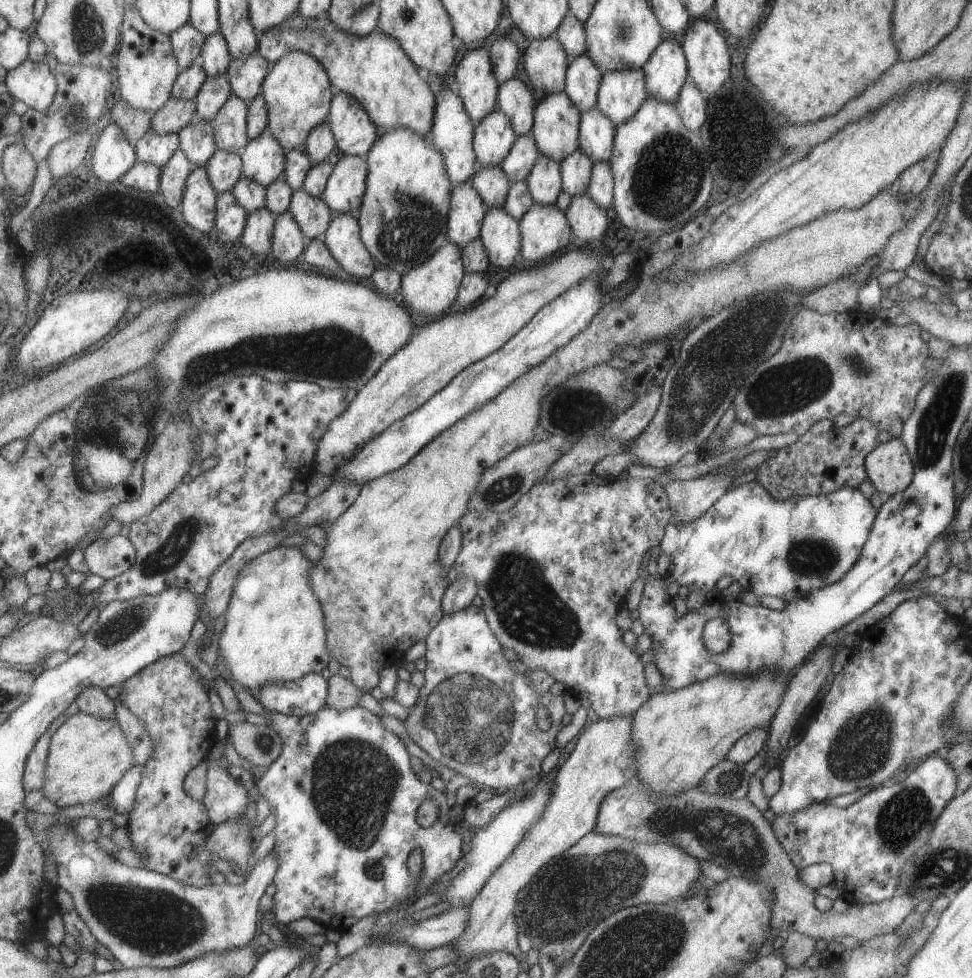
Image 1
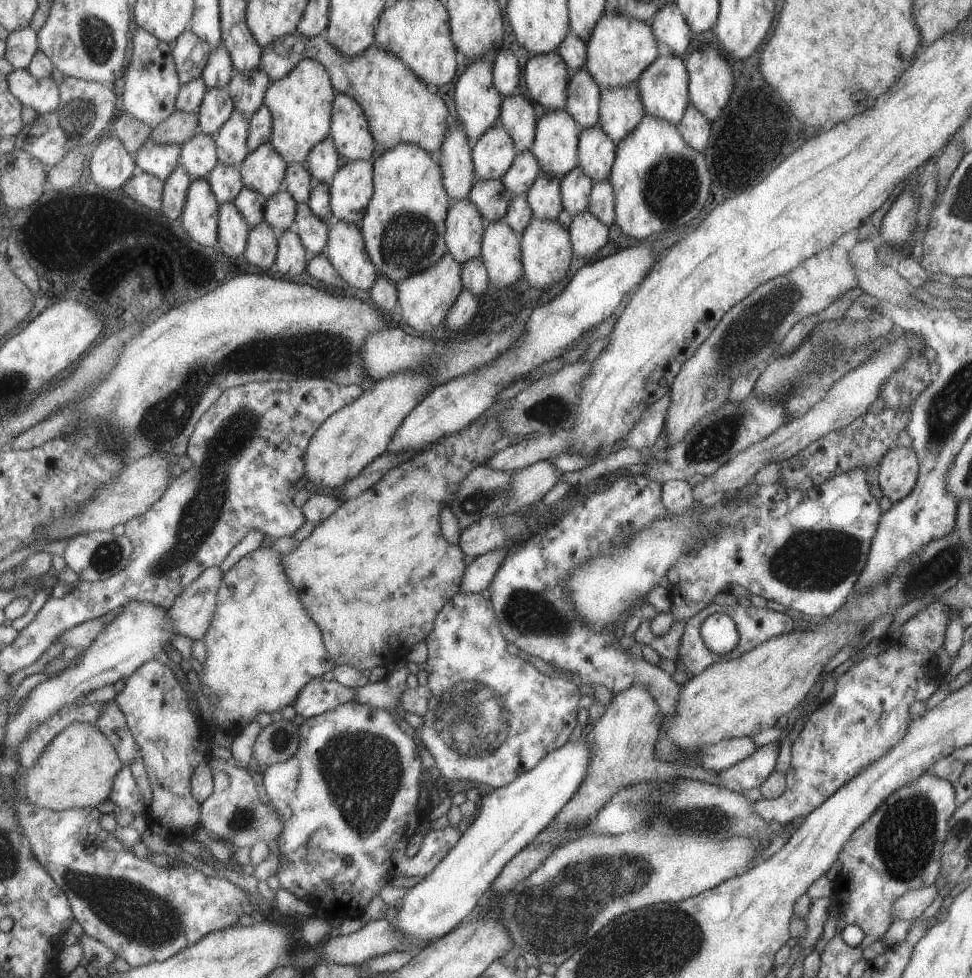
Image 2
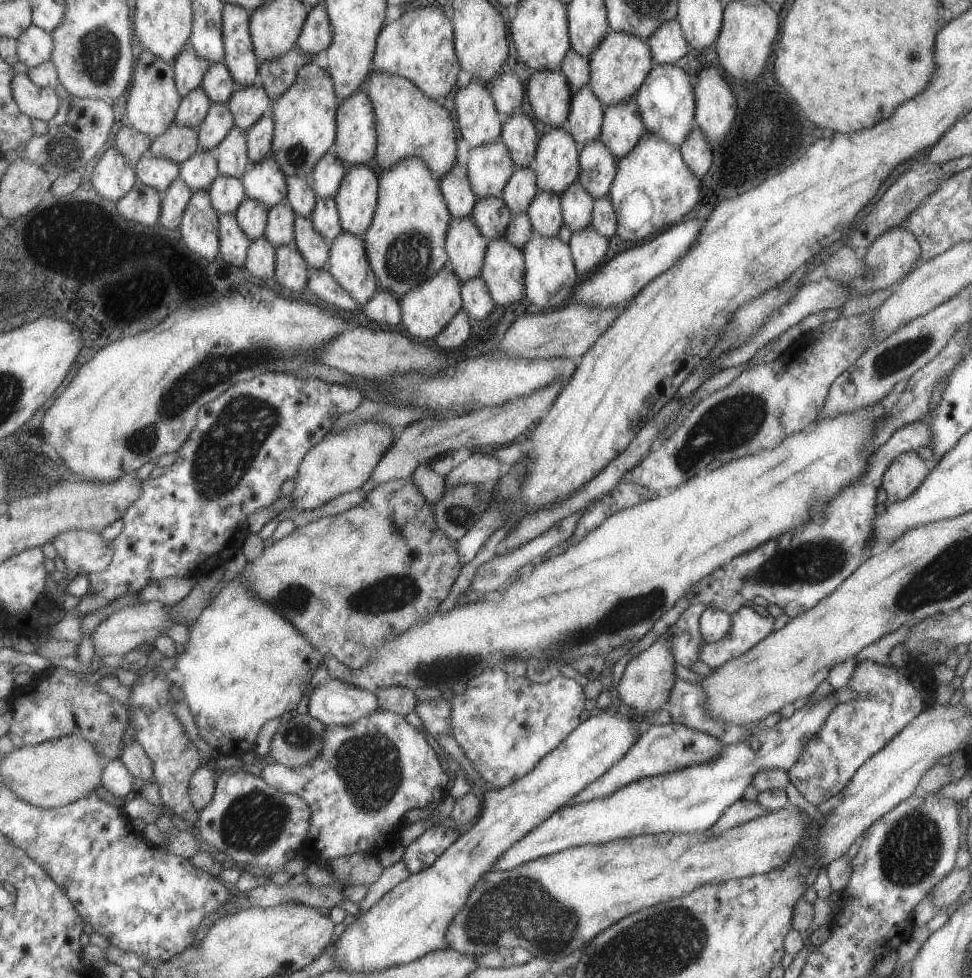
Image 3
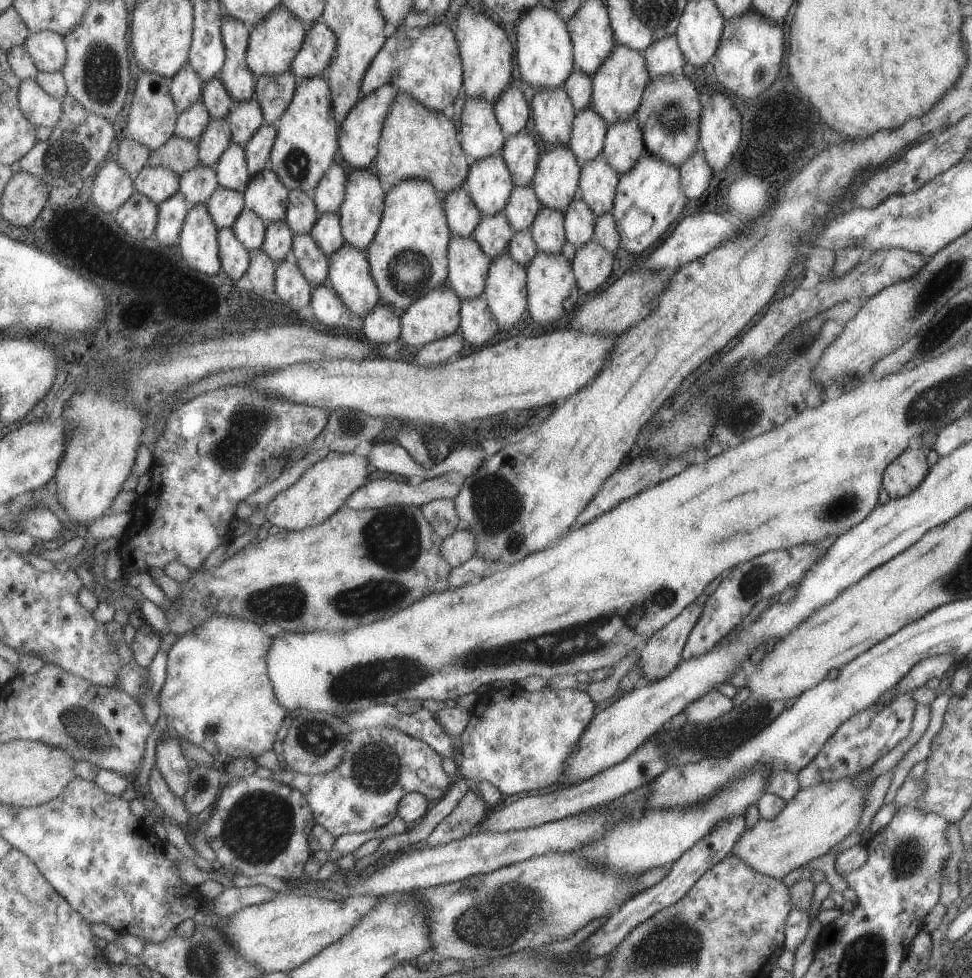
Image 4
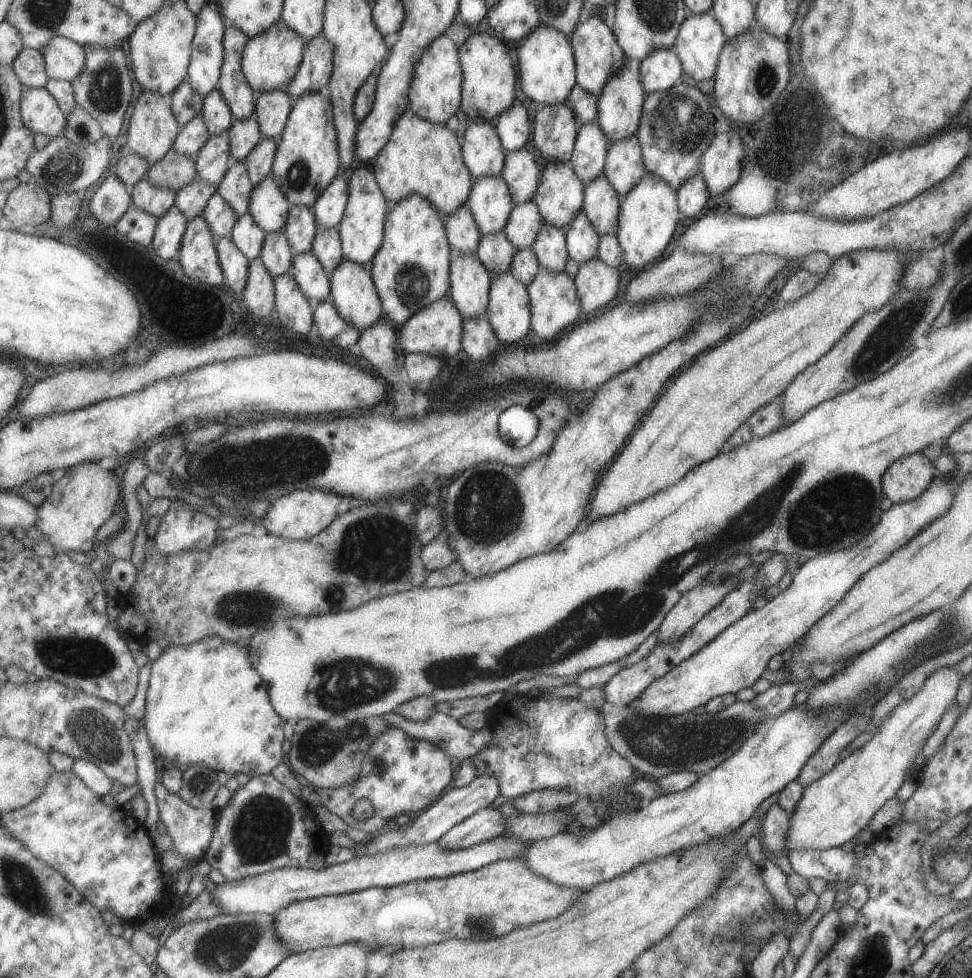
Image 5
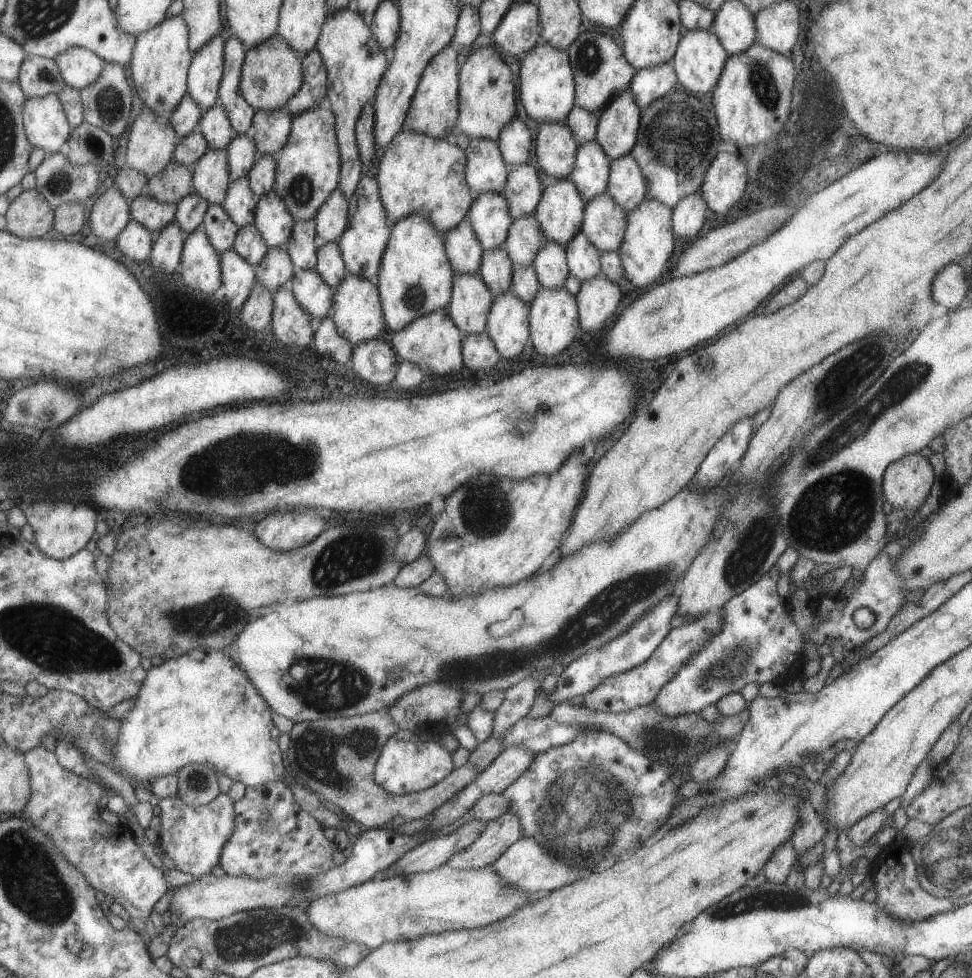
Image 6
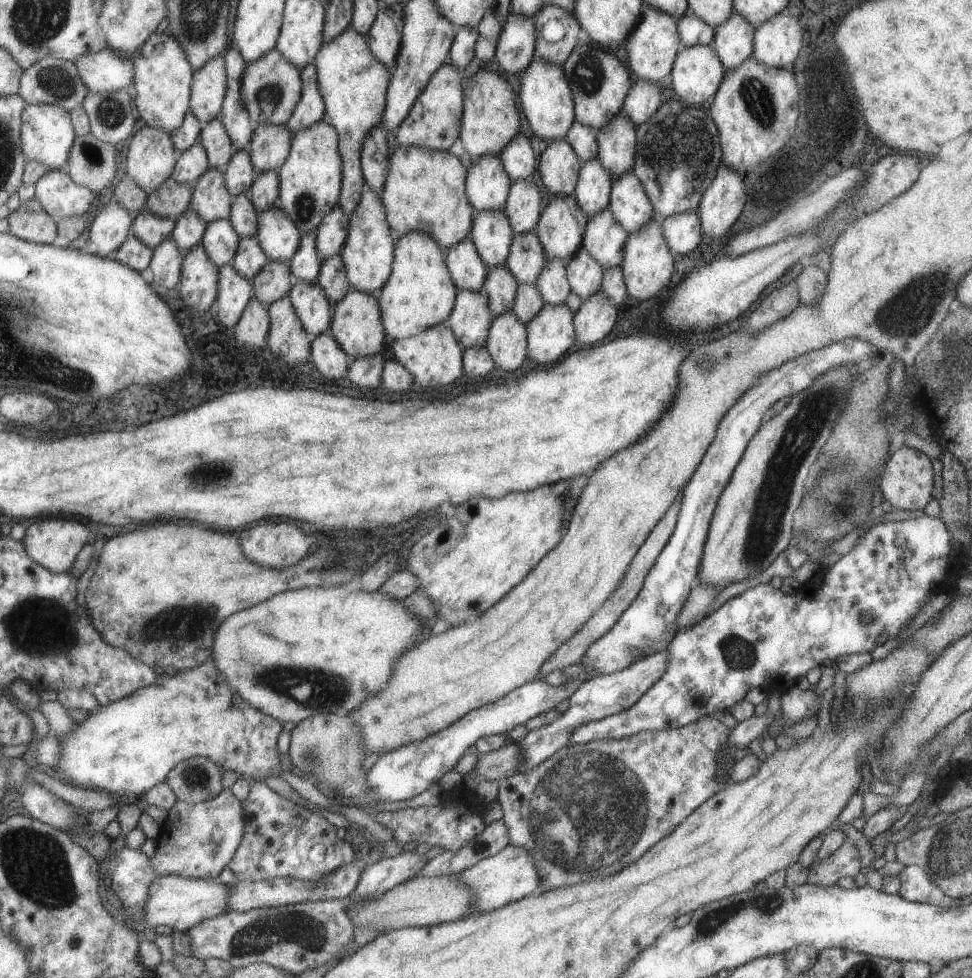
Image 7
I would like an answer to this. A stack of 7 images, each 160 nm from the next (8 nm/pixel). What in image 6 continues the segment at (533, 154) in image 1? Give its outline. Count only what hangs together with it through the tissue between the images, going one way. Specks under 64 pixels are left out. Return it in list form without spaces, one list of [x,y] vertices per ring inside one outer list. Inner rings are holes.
[[[534,213],[512,219],[507,236],[501,246],[507,251],[514,265],[531,265],[535,253],[547,239],[540,229]]]

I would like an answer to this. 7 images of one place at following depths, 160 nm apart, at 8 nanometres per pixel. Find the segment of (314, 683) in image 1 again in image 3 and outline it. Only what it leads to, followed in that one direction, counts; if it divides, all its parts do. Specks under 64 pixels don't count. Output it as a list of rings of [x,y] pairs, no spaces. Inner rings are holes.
[[[328,678],[324,684],[320,684],[311,690],[307,704],[307,714],[311,718],[322,722],[325,727],[348,725],[350,722],[357,720],[357,718],[373,712],[375,709],[379,710],[376,698],[374,698],[372,692],[331,678]]]

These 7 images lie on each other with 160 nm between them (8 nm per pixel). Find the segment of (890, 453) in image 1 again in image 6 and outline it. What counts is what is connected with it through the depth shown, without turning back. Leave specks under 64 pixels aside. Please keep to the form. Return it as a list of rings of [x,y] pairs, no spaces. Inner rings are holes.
[[[925,452],[911,453],[890,462],[882,472],[882,495],[893,508],[917,510],[934,479]]]

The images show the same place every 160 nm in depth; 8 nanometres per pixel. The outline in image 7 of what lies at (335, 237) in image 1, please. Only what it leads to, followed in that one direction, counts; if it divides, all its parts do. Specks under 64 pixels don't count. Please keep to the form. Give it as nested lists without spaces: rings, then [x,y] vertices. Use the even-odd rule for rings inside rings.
[[[350,288],[340,301],[333,304],[331,318],[327,331],[350,359],[371,356],[381,350],[384,330],[378,300],[370,294]]]

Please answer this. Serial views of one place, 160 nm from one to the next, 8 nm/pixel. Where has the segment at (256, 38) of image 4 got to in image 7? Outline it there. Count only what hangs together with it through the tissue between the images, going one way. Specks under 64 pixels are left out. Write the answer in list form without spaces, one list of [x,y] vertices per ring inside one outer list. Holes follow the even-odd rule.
[[[275,47],[253,62],[246,63],[240,82],[240,95],[254,126],[285,125],[300,94],[300,70],[287,62]]]

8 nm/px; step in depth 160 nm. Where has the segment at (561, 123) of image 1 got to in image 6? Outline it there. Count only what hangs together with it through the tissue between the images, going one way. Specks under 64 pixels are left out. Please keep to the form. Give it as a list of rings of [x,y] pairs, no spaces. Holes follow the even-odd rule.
[[[568,177],[545,187],[534,210],[544,237],[565,246],[580,231],[584,204],[578,188]]]

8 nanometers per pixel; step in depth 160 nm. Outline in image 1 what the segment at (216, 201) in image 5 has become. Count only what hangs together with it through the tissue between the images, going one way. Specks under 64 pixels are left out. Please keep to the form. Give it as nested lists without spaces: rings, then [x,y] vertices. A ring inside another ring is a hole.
[[[215,149],[206,162],[206,173],[215,192],[231,190],[242,174],[242,160],[239,153]]]

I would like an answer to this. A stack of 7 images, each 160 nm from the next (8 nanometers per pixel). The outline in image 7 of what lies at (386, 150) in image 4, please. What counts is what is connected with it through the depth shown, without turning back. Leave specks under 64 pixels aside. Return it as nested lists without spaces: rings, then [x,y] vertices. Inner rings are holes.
[[[397,145],[388,159],[380,199],[393,234],[401,236],[418,230],[432,236],[441,249],[462,242],[471,230],[475,210],[466,195],[467,171],[459,158],[449,151]]]

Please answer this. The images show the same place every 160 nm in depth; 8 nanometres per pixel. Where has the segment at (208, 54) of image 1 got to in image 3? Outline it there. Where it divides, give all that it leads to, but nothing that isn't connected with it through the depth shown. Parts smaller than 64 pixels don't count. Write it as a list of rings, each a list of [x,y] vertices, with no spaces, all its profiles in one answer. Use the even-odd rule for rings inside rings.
[[[211,63],[203,75],[200,87],[211,103],[225,103],[237,88],[236,82],[227,70],[225,63]]]

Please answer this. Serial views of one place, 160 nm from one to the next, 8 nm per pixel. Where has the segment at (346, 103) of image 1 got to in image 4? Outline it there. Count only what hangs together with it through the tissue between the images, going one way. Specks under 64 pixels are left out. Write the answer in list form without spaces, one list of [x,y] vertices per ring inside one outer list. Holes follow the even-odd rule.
[[[383,81],[373,92],[361,95],[343,117],[338,125],[338,149],[342,154],[342,163],[348,170],[368,168],[375,158],[383,121],[396,94],[397,90]]]

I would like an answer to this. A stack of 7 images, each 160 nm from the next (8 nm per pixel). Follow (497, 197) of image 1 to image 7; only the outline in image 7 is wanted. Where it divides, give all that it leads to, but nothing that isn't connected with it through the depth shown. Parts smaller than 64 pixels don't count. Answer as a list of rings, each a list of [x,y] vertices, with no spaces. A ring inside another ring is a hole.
[[[498,264],[486,269],[481,292],[485,294],[493,317],[512,308],[517,285],[518,282],[515,277],[504,264]]]

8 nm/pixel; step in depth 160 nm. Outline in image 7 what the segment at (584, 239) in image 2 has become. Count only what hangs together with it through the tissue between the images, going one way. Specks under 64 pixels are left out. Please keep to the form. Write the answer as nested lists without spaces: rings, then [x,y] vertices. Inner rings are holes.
[[[601,290],[582,298],[572,316],[577,347],[595,346],[609,334],[617,320],[617,307]]]

